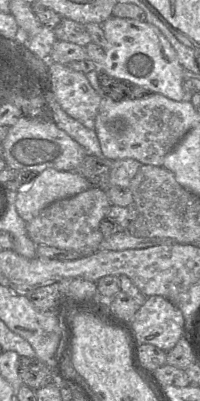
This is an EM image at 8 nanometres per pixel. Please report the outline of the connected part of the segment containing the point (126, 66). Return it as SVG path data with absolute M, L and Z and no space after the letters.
M111 16L102 23L102 28L107 48L99 65L101 71L112 79L128 81L141 90L147 89L178 102L184 99L183 67L175 49L156 26L147 21Z

